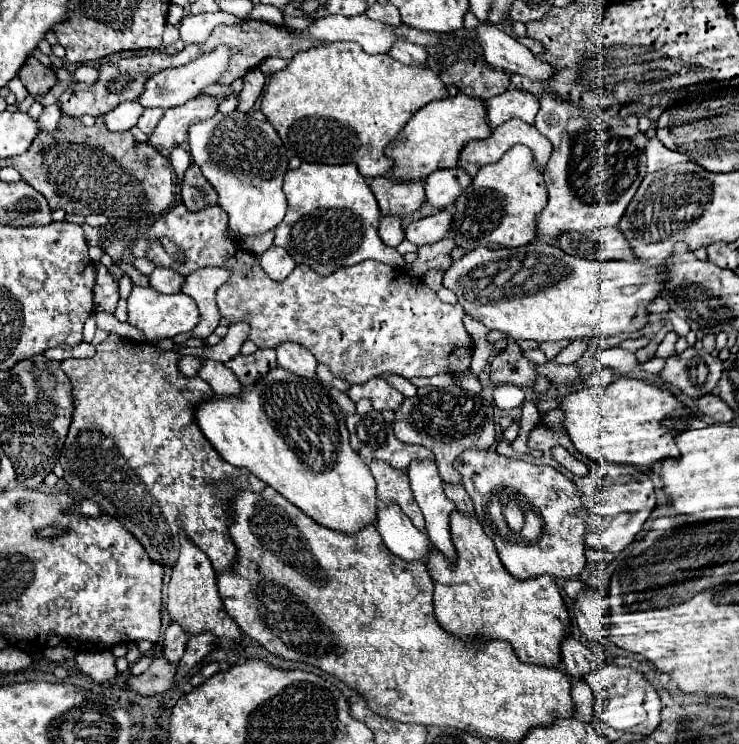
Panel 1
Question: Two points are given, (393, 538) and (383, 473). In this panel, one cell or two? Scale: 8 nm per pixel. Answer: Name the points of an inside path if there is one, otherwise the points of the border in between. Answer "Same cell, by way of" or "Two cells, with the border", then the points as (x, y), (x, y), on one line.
Two cells, with the border (380, 503), (397, 503), (405, 513), (405, 516), (408, 516), (409, 520), (420, 531), (425, 532)

